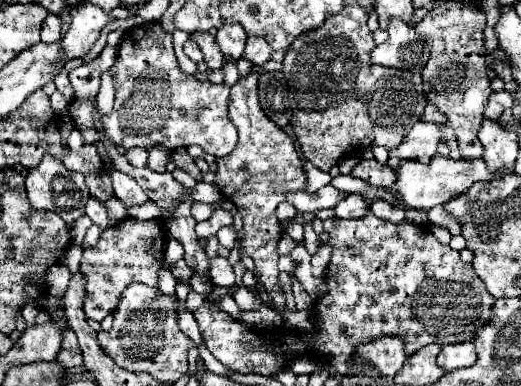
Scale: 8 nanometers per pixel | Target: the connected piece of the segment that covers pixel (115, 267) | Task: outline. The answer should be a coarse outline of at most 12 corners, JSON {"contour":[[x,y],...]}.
{"contour":[[125,219],[85,249],[85,315],[131,283],[159,289],[161,221]]}

